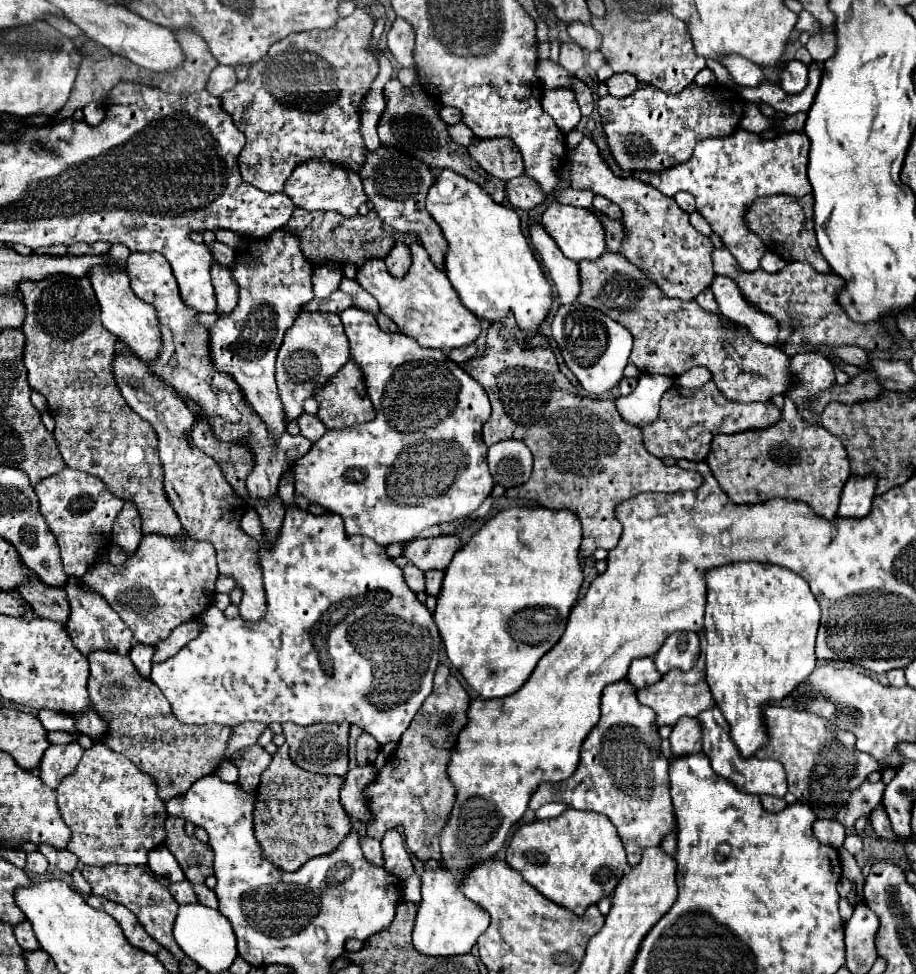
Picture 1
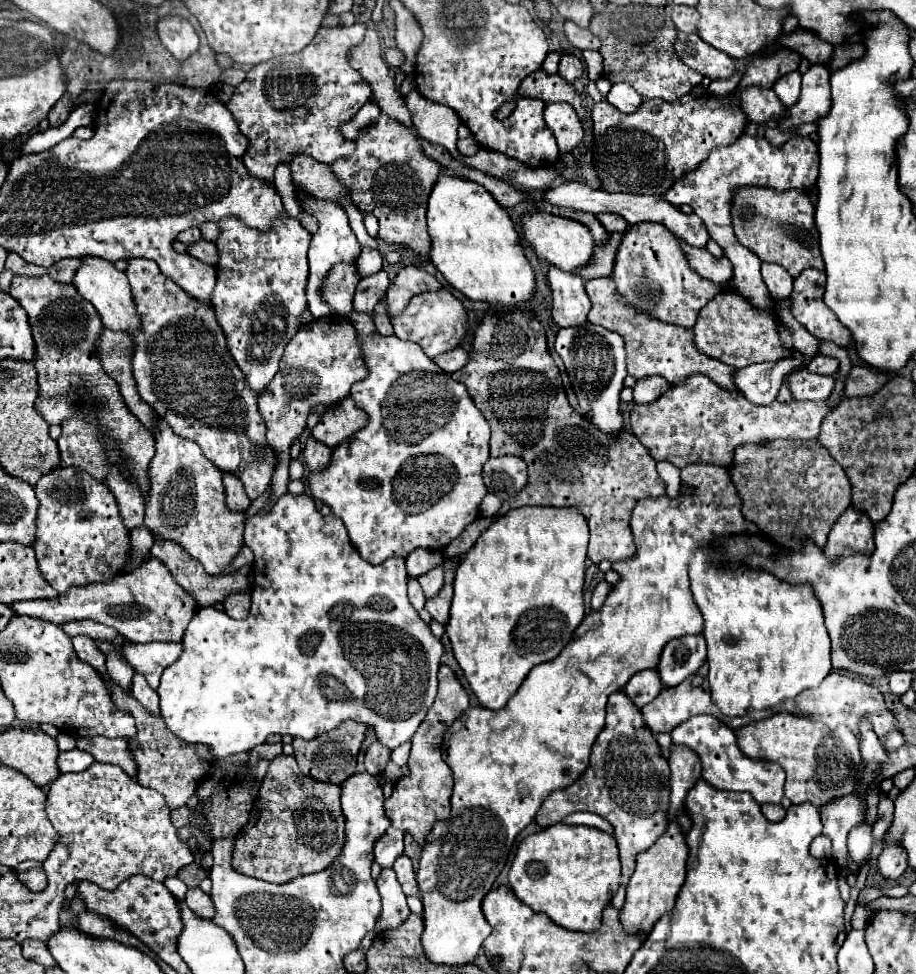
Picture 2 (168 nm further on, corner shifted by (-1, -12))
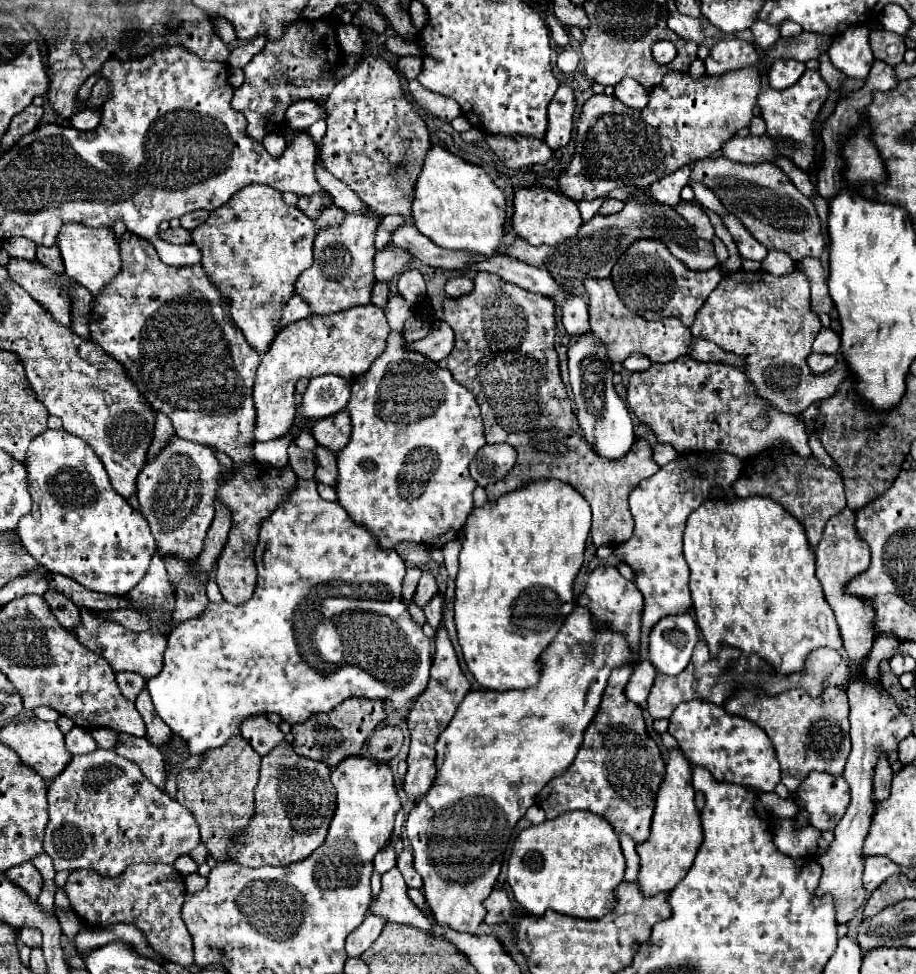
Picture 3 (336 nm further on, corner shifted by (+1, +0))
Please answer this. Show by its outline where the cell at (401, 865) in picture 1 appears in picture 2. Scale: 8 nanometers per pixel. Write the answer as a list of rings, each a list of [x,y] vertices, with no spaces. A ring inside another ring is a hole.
[[[407,856],[397,858],[393,870],[395,870],[395,874],[397,874],[397,880],[399,880],[401,886],[403,886],[403,892],[405,892],[407,896],[417,896],[417,894],[419,894],[419,888],[417,888],[417,880],[415,880],[415,872],[413,872],[411,860],[409,860]]]

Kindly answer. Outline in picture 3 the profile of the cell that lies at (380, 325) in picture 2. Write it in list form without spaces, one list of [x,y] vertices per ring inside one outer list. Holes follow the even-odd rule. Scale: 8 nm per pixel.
[[[379,282],[379,284],[373,288],[373,292],[371,292],[371,304],[379,306],[379,308],[385,308],[387,298],[389,298],[389,284]]]

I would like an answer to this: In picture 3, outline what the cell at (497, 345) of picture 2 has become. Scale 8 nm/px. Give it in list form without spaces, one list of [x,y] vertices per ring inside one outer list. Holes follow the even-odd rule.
[[[479,272],[475,278],[475,288],[471,294],[461,298],[447,298],[443,302],[443,320],[455,332],[455,348],[453,352],[439,362],[439,366],[447,368],[453,378],[473,392],[477,404],[481,408],[481,418],[485,422],[485,438],[487,442],[507,442],[511,444],[519,458],[515,470],[501,478],[493,486],[487,486],[489,500],[497,500],[499,496],[519,490],[533,480],[541,478],[555,478],[561,482],[571,484],[591,506],[593,510],[593,526],[591,526],[591,540],[595,546],[617,546],[631,538],[633,534],[633,518],[629,512],[627,496],[629,492],[645,478],[659,472],[659,466],[653,460],[651,446],[647,440],[637,438],[631,450],[619,458],[609,460],[599,456],[591,444],[587,444],[583,430],[571,410],[565,386],[559,376],[557,352],[553,348],[555,342],[555,302],[547,296],[527,292],[515,284],[501,280],[497,274]]]

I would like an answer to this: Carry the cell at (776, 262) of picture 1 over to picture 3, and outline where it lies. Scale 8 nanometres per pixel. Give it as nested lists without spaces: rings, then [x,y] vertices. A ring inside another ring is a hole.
[[[771,250],[767,258],[761,262],[761,268],[773,276],[785,276],[795,270],[795,262],[781,250]]]

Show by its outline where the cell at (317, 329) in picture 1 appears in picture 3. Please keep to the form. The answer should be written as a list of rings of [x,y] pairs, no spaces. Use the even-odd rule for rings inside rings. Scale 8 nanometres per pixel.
[[[353,306],[327,316],[309,316],[287,324],[279,330],[271,350],[263,354],[253,386],[253,402],[257,410],[255,440],[277,440],[289,434],[297,416],[295,386],[301,378],[317,378],[323,374],[339,374],[355,380],[369,370],[371,362],[383,352],[389,324],[377,306]]]

